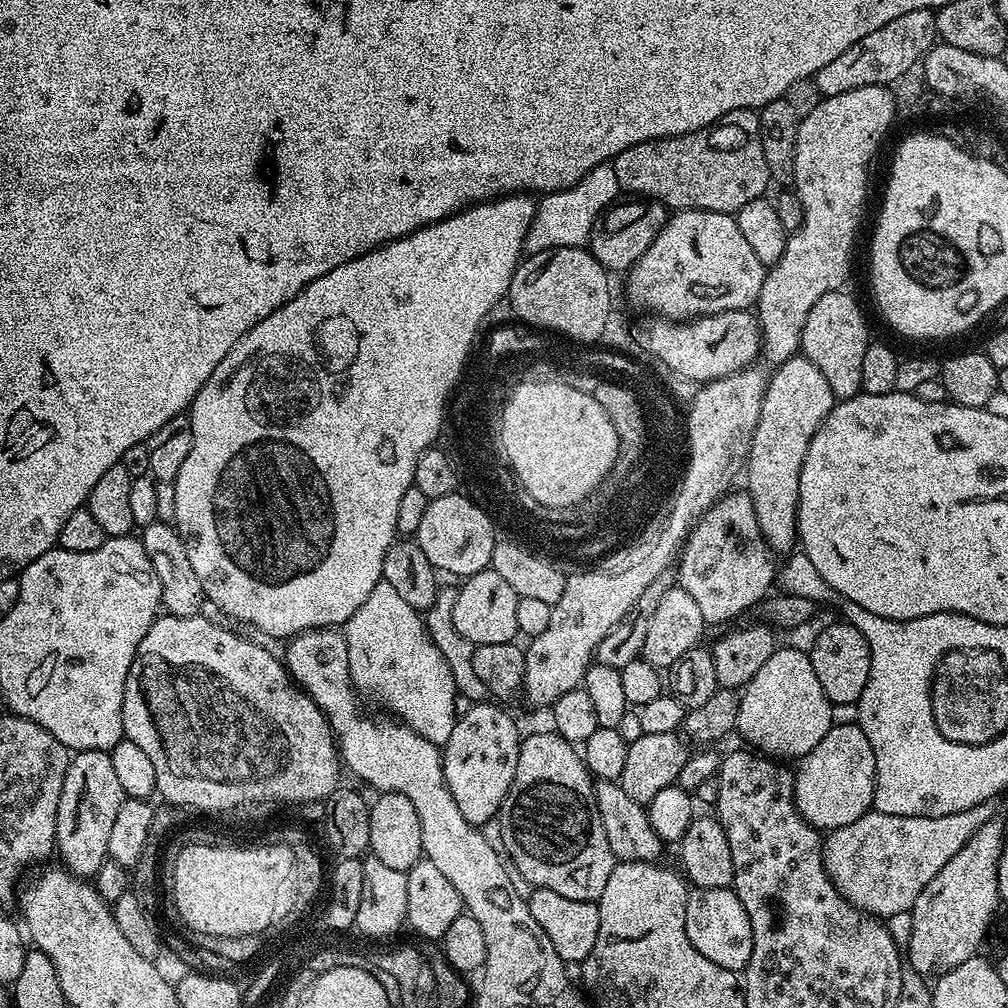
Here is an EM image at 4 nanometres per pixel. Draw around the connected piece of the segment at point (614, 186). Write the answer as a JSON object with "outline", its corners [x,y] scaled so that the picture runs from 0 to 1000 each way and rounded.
{"outline":[[[606,162],[594,163],[585,169],[568,187],[546,190],[535,195],[532,211],[520,237],[520,250],[527,252],[543,246],[578,246],[586,239],[591,217],[598,215],[602,207],[612,201],[617,188],[613,173],[609,173]]]}

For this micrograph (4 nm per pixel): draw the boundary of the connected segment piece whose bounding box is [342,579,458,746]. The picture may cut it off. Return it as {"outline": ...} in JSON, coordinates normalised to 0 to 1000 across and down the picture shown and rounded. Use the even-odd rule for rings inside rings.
{"outline":[[[378,574],[367,593],[340,620],[345,670],[358,691],[370,692],[425,735],[439,739],[454,713],[454,688],[445,658],[425,629],[418,608],[395,593],[395,585]]]}

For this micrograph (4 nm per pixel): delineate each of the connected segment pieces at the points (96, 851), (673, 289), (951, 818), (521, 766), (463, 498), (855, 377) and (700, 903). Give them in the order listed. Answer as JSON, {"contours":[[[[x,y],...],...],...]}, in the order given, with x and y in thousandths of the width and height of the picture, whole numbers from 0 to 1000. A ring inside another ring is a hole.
{"contours":[[[[85,744],[76,746],[67,755],[65,776],[62,776],[62,792],[58,792],[58,819],[56,841],[64,858],[83,871],[94,870],[107,852],[109,823],[113,812],[124,793],[121,780],[113,765],[107,746]]],[[[680,206],[672,209],[670,212],[664,213],[662,220],[659,221],[658,228],[653,232],[653,236],[649,236],[649,240],[645,240],[645,248],[641,248],[641,252],[637,252],[637,256],[622,271],[623,294],[633,305],[644,306],[647,309],[644,311],[664,317],[685,317],[692,313],[703,313],[709,310],[723,310],[724,308],[732,308],[733,306],[742,308],[749,303],[751,296],[754,294],[759,269],[760,263],[752,260],[748,247],[740,241],[736,228],[732,228],[732,220],[729,213],[720,210],[701,210],[695,206]]],[[[971,798],[957,806],[940,808],[935,812],[915,812],[914,810],[888,810],[862,804],[851,815],[843,815],[843,819],[824,822],[816,830],[817,861],[825,877],[841,896],[855,902],[870,911],[880,911],[895,904],[904,905],[911,887],[927,875],[927,867],[962,835],[964,828],[980,813],[985,813],[985,799]]],[[[550,724],[544,726],[528,726],[519,731],[514,744],[514,760],[510,764],[510,776],[506,780],[504,790],[500,794],[500,799],[496,801],[494,807],[494,818],[496,817],[496,833],[495,836],[500,836],[499,844],[502,846],[503,852],[510,858],[511,864],[516,864],[515,872],[521,873],[524,879],[528,881],[541,881],[542,883],[550,883],[550,887],[558,887],[561,891],[569,891],[570,893],[585,893],[588,895],[594,894],[597,883],[601,883],[601,875],[605,872],[605,867],[612,857],[611,848],[605,843],[605,835],[601,835],[601,819],[597,819],[597,808],[593,808],[593,796],[591,795],[591,780],[589,771],[579,759],[578,749],[573,745],[572,739],[566,738],[563,734],[559,734],[558,731]]],[[[460,490],[439,492],[426,496],[423,510],[412,530],[413,541],[427,554],[427,558],[438,568],[463,573],[474,569],[488,559],[488,547],[494,529],[488,525],[489,513],[475,500]]],[[[835,289],[815,292],[804,307],[800,323],[796,323],[794,349],[815,367],[830,398],[842,397],[855,388],[855,354],[859,351],[863,334],[861,317],[849,297],[848,293]]],[[[686,882],[681,897],[681,929],[698,950],[717,961],[732,966],[742,959],[747,941],[747,924],[744,922],[743,908],[727,882]]]]}

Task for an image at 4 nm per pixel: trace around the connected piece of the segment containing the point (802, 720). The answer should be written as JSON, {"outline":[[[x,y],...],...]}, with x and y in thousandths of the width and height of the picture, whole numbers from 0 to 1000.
{"outline":[[[774,641],[768,649],[764,649],[764,653],[760,653],[752,669],[748,669],[748,673],[744,673],[744,677],[738,680],[729,725],[734,726],[735,732],[742,737],[739,739],[745,740],[751,747],[763,752],[773,752],[778,756],[790,756],[795,750],[804,748],[804,744],[808,744],[808,740],[812,740],[812,736],[819,732],[827,717],[825,706],[827,700],[819,692],[815,677],[812,677],[812,669],[808,669],[805,650],[801,646],[793,647],[790,643]]]}

